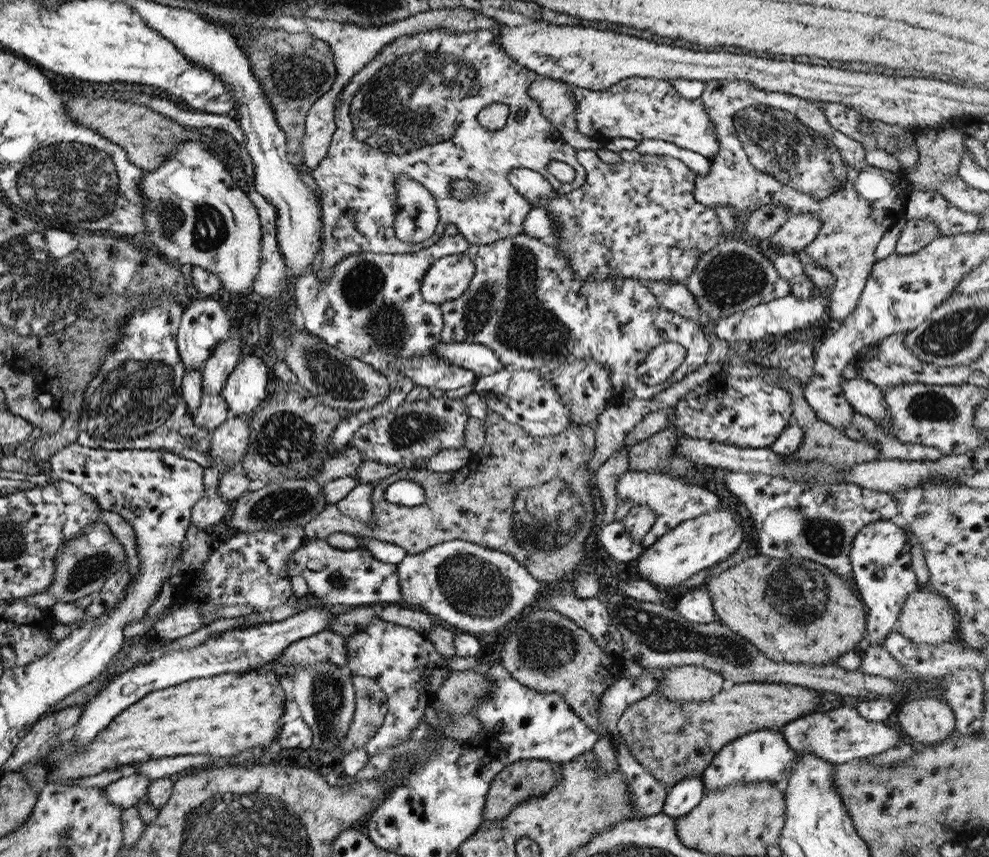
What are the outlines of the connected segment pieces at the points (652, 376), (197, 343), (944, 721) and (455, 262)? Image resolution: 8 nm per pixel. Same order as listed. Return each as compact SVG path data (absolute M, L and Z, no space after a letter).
M661 343L648 350L636 368L635 380L645 386L661 384L685 358L685 349L677 343Z
M217 296L204 297L187 302L183 307L176 334L176 347L184 373L190 368L202 369L210 352L218 345L218 340L227 340L230 337L230 318L219 303Z
M923 696L901 705L897 713L900 732L915 742L934 746L954 734L954 713L940 698Z
M461 252L434 260L420 281L420 295L425 302L439 304L456 299L473 278L475 266Z

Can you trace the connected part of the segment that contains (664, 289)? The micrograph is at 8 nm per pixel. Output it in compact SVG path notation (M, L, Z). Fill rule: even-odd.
M645 281L641 283L651 291L651 294L656 298L657 304L660 304L661 308L668 309L669 312L676 312L679 316L684 316L698 323L699 326L698 320L702 318L702 310L697 307L693 295L687 290L685 285L661 283L660 281Z

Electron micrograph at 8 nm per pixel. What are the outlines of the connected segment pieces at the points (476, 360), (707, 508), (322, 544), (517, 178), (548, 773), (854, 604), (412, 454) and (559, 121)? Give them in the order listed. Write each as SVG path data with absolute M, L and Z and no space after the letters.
M437 343L432 354L449 364L455 364L476 374L487 376L503 369L495 353L475 343Z
M625 470L621 477L615 479L615 500L617 504L622 499L631 500L631 507L645 506L655 514L654 523L651 529L643 536L640 544L643 549L649 548L657 538L661 538L683 520L711 513L719 507L719 498L699 486L689 486L681 480L673 480L665 474L655 472L629 471Z
M304 538L301 547L293 551L285 563L288 577L303 577L308 586L311 605L358 606L375 603L397 603L401 601L400 588L397 582L395 565L385 564L362 547L354 550L341 551L335 549L324 539Z
M514 168L507 173L509 184L523 197L527 202L534 204L538 198L552 196L551 185L538 172L527 170L525 168Z
M521 759L505 765L491 779L482 808L482 823L494 823L504 819L508 812L521 801L546 793L560 779L560 763L543 760Z
M751 556L729 570L723 568L719 578L705 585L716 621L742 636L773 662L833 664L842 654L856 650L859 640L865 637L866 610L852 583L810 560Z
M429 396L425 400L403 402L393 412L367 420L354 432L347 445L355 447L365 461L375 461L397 470L421 469L425 468L424 460L437 451L464 446L467 419L461 399Z
M538 76L527 89L527 94L538 104L540 113L547 122L551 124L560 134L565 142L569 143L575 150L599 148L599 143L594 139L587 139L583 134L577 132L574 117L574 98L570 88L562 81Z

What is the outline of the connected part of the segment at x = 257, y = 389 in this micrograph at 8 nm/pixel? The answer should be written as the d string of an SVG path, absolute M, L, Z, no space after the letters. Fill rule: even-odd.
M239 357L220 392L229 416L250 415L258 409L266 398L267 371L265 363L259 357Z

